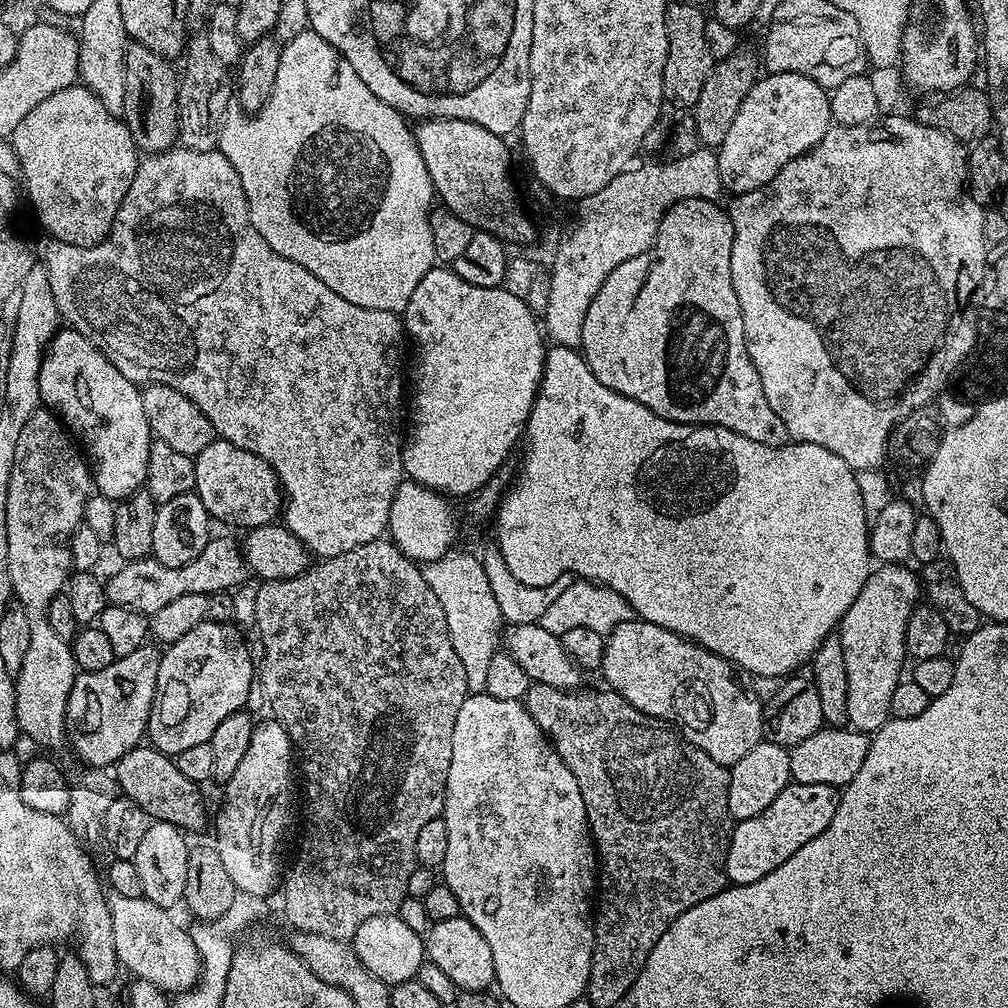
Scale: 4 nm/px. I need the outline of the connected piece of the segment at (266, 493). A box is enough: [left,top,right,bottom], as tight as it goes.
[194,438,282,530]

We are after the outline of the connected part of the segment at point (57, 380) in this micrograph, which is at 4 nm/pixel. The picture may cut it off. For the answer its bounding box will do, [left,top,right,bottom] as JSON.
[36,327,154,502]

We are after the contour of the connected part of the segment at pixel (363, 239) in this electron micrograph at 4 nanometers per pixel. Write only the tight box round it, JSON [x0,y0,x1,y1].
[217,31,437,314]

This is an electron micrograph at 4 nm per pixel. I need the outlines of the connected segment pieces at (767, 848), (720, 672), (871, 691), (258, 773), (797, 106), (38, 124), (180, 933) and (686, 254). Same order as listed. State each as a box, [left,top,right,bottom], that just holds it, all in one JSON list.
[[726,783,837,884],[602,618,764,766],[838,564,922,733],[214,718,294,898],[716,72,834,194],[10,86,138,248],[108,891,200,994],[579,198,790,446]]

